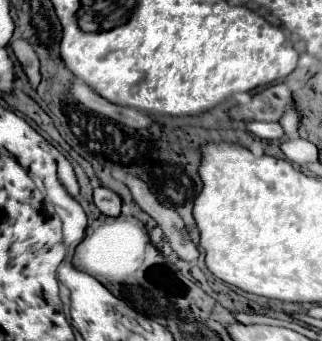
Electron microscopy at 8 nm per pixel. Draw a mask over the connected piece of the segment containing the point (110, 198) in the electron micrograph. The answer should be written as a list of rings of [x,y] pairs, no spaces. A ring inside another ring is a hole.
[[[103,186],[95,188],[93,202],[105,216],[119,216],[121,214],[121,198],[109,188],[103,188]]]

